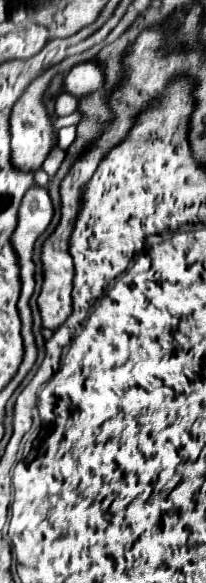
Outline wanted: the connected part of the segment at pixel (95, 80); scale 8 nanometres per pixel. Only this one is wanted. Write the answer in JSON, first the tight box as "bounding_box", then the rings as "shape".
{"bounding_box":[64,60,106,98],"shape":[[[96,60],[80,62],[76,64],[64,78],[64,90],[70,92],[76,98],[100,92],[106,82],[104,66],[98,64]]]}

